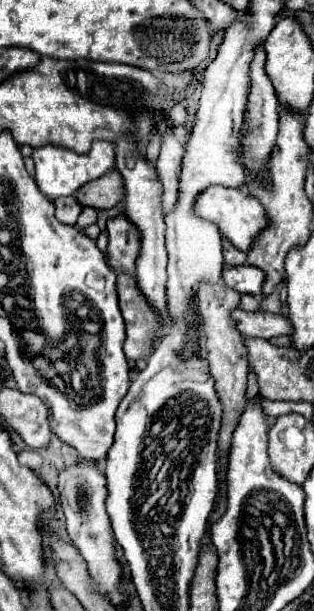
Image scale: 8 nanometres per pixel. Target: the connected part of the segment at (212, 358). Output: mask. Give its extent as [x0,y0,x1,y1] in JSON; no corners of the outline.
[197,283,247,525]

